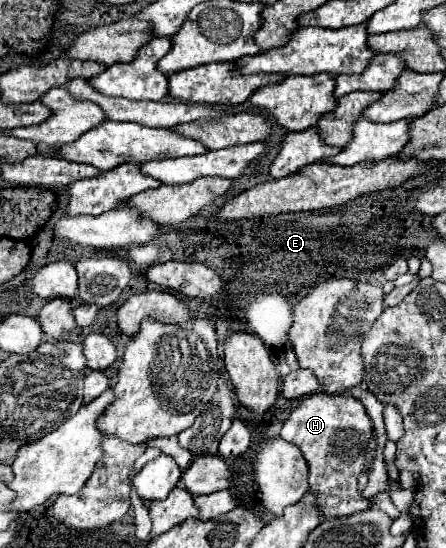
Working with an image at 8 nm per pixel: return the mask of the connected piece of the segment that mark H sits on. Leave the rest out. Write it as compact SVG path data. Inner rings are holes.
M313 393L303 397L283 423L281 437L303 451L309 465L309 485L325 517L347 517L369 509L371 501L357 491L357 475L365 469L365 443L369 443L371 429L373 423L361 401L343 393Z

